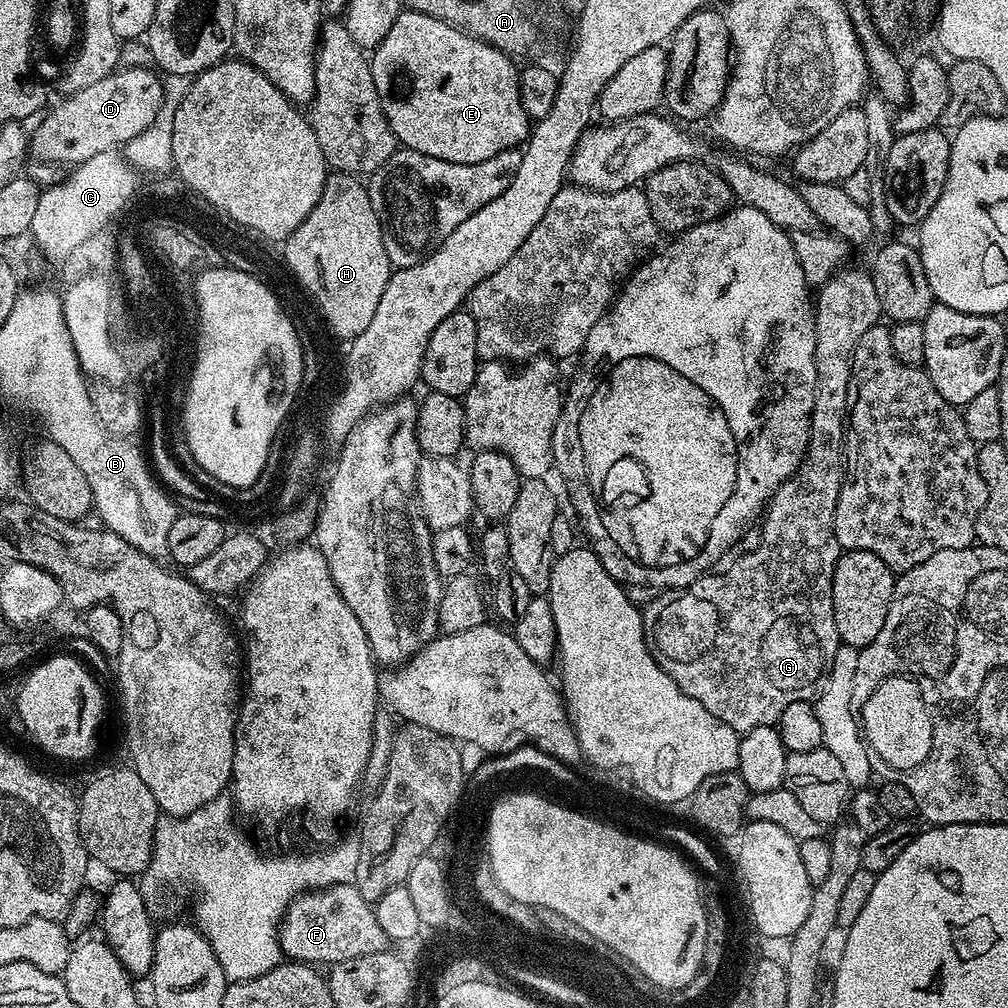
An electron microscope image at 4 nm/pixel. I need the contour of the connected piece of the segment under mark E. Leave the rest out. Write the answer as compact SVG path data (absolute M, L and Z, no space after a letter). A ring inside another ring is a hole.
M404 10L390 26L390 34L371 53L370 63L386 122L403 147L446 162L477 164L527 141L530 117L522 106L517 65L507 52L499 52L438 18Z

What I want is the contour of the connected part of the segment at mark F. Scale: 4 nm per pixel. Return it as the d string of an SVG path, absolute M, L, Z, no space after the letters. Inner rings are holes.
M351 883L329 884L323 890L309 890L293 898L284 912L278 929L280 937L280 951L289 961L303 962L321 966L331 966L338 962L346 962L346 958L358 958L362 954L387 952L390 948L390 939L386 930L378 926L378 918L373 905L367 900L357 897L355 887Z

